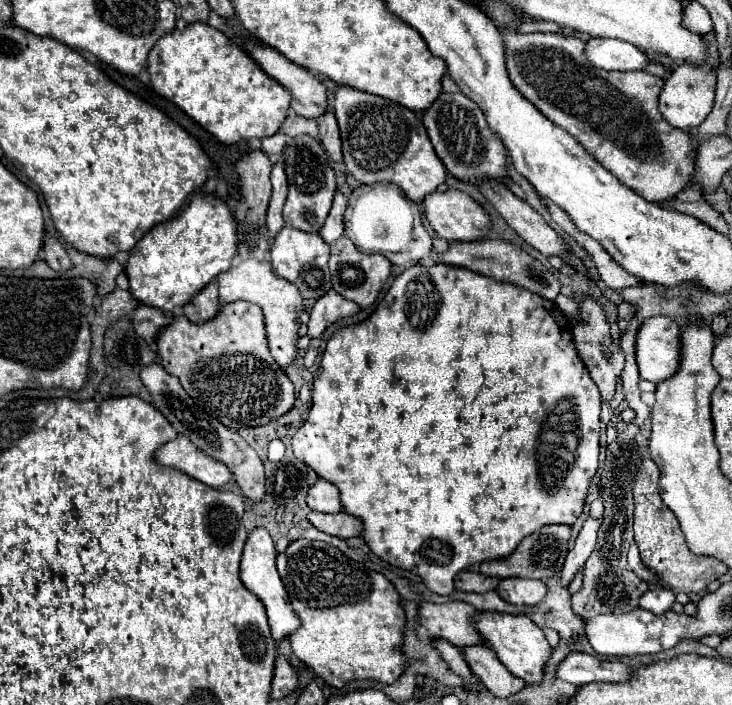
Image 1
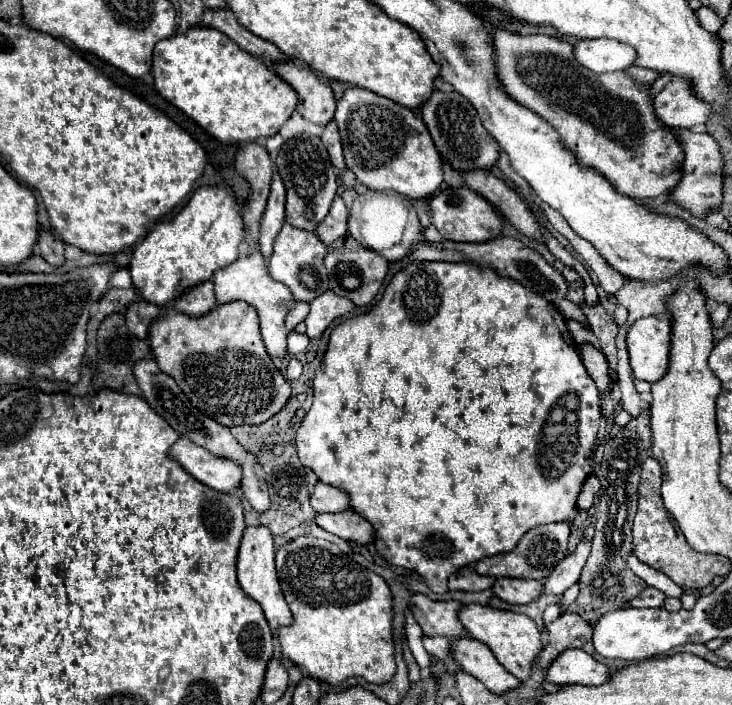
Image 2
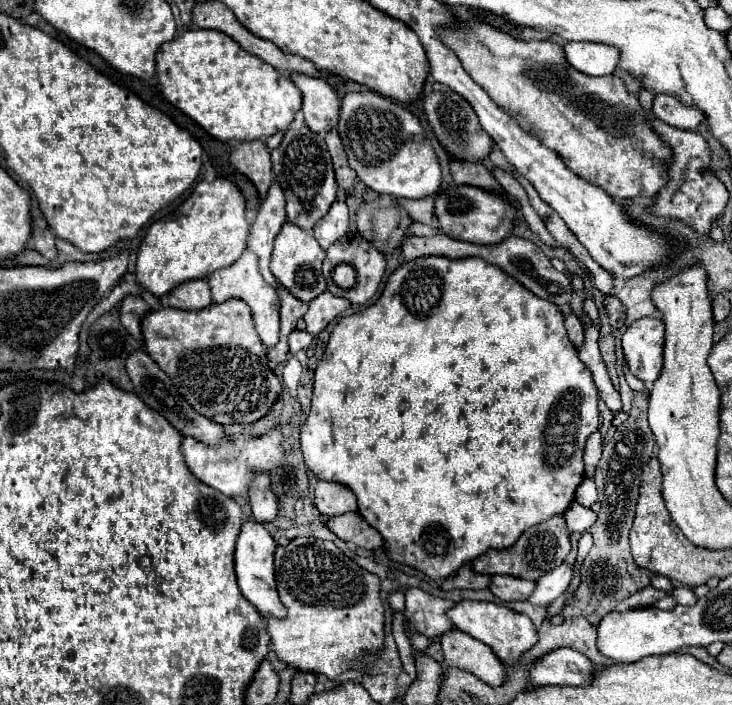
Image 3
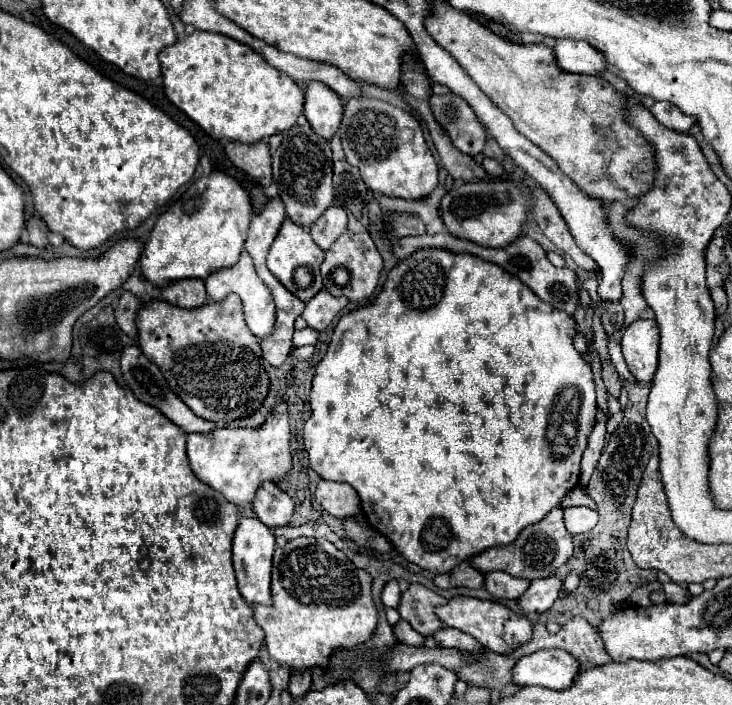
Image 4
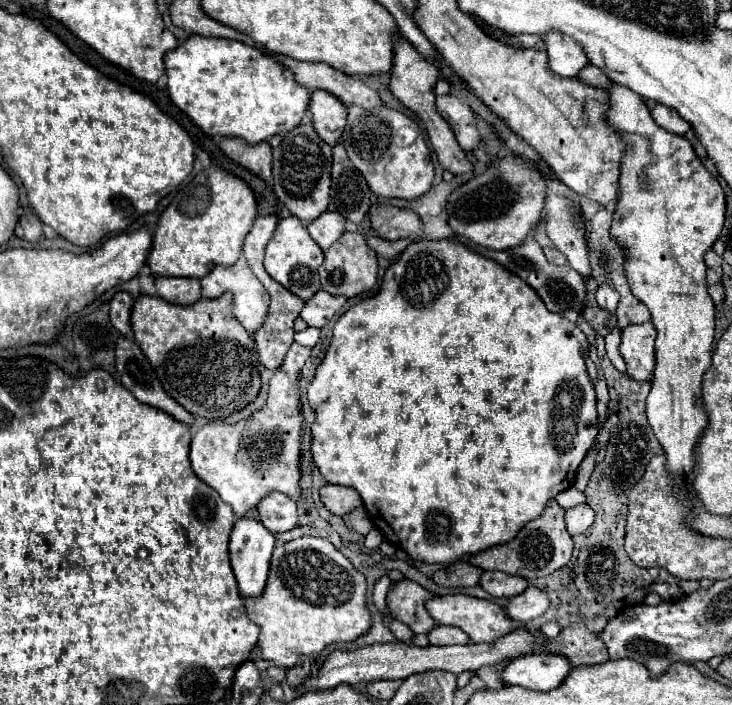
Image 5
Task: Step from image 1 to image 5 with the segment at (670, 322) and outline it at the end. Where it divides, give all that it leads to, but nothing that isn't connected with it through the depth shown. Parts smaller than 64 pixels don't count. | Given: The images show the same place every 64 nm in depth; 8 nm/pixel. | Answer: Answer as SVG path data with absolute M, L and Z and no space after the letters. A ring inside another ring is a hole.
M652 322L630 324L624 328L620 354L626 360L630 378L638 382L650 380L654 364L656 364L654 340L656 340L656 328Z

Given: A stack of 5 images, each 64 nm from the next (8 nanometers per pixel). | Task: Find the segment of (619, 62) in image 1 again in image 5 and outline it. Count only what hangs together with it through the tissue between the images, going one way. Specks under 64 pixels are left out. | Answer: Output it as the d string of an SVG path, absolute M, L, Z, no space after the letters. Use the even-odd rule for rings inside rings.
M550 32L548 36L544 36L544 42L550 56L550 68L560 76L576 76L582 68L590 64L584 48L570 36Z

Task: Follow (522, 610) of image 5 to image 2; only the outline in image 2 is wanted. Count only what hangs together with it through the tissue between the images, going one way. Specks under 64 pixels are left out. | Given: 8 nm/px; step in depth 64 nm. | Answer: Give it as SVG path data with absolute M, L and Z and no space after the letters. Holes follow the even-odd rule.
M580 536L580 542L572 554L568 554L552 572L552 576L544 582L544 594L562 594L566 588L570 588L574 582L578 582L582 566L586 564L586 558L590 556L592 542L584 536Z

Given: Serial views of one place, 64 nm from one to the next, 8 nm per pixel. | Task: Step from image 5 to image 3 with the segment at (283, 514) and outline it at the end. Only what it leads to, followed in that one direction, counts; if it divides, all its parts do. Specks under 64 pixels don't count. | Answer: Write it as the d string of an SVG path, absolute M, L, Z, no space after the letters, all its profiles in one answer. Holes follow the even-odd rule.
M256 474L248 486L248 502L252 508L252 514L258 522L268 522L276 518L278 512L278 500L270 490L270 478L268 474Z

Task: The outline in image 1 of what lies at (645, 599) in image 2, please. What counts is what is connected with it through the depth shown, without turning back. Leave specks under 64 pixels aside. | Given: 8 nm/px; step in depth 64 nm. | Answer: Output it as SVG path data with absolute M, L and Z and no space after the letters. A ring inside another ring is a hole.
M650 588L642 598L640 598L640 606L656 616L664 614L670 610L670 606L674 604L674 594L666 588Z

